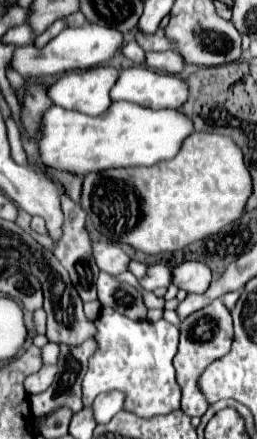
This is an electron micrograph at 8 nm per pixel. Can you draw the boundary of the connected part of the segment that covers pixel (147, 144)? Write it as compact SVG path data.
M112 102L104 114L88 116L60 106L50 106L42 114L38 150L44 166L86 176L108 168L152 166L154 162L170 160L178 154L182 140L192 132L190 118L182 116L178 110L152 110L130 102Z

